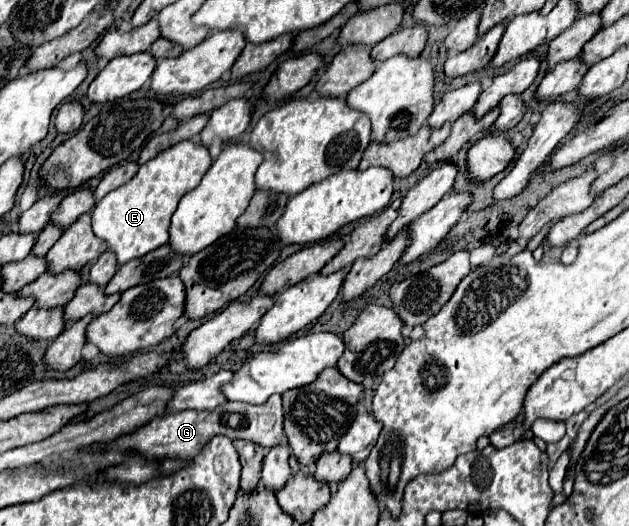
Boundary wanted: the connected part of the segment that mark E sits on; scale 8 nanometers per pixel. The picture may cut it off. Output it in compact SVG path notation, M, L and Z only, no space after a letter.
M183 140L159 152L153 160L145 162L127 184L115 188L101 202L95 204L91 212L93 232L115 252L119 266L167 244L169 220L179 200L201 182L209 166L211 156L207 148L199 142L195 144L193 140Z

